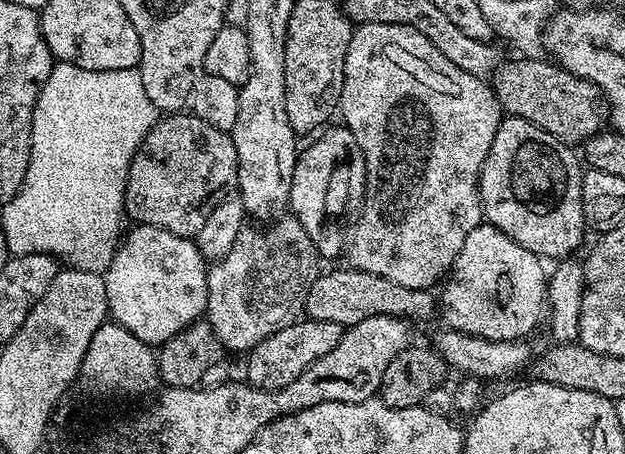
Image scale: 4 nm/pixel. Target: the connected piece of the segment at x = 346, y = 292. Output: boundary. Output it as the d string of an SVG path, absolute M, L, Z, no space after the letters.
M352 267L344 268L333 269L330 273L329 270L322 272L315 283L311 283L304 311L308 320L339 323L342 327L348 327L375 315L387 315L416 323L431 320L438 312L438 298L430 290L399 287L399 283L391 283L391 279L383 279L379 275L371 275Z

